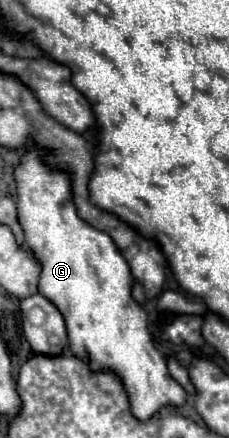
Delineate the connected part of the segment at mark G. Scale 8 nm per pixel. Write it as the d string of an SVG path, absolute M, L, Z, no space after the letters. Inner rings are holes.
M26 152L20 166L16 168L16 186L18 186L18 222L24 230L28 250L40 264L38 292L46 296L62 312L72 354L88 360L90 370L94 372L112 372L116 378L120 378L128 394L130 410L140 422L150 420L160 408L168 404L172 408L176 408L176 404L184 404L187 398L186 390L174 378L170 378L166 360L154 348L152 336L148 332L146 312L132 298L132 276L126 260L118 256L118 250L114 248L114 242L110 240L108 234L98 232L82 218L78 218L70 194L68 174L44 166L44 162L40 160L40 152Z

